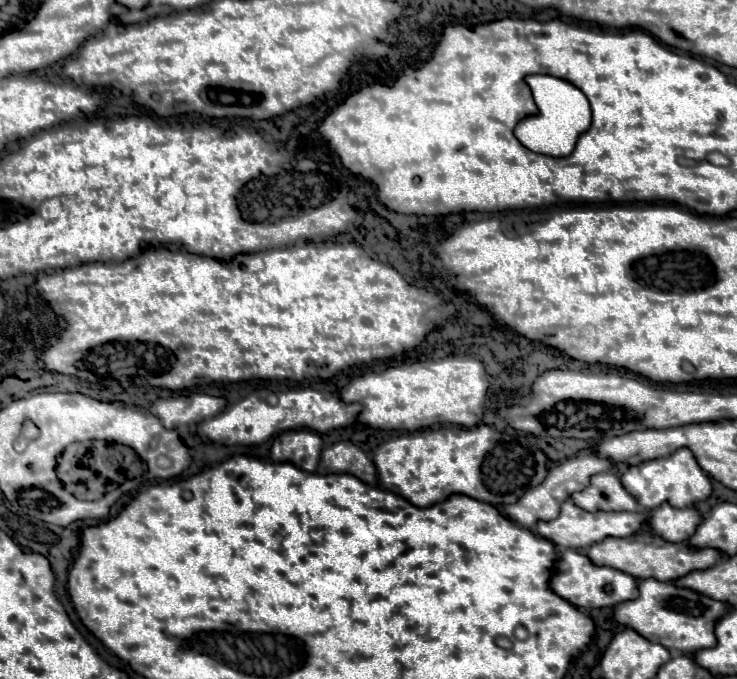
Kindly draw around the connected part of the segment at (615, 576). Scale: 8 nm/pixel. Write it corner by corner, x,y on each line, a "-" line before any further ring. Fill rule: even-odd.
562,550
558,554
556,570
552,576
552,590
582,610
606,608
606,606
616,606
634,600
636,588
638,588
638,580
634,576
610,566
596,566
584,552

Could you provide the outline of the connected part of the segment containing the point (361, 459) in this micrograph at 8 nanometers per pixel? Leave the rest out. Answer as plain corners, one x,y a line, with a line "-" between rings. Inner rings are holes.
340,442
322,452
322,460
318,466
320,474
332,474
332,472
346,472
368,486
378,486
378,476
376,476
376,466
374,462
366,456
364,450
360,450
352,442

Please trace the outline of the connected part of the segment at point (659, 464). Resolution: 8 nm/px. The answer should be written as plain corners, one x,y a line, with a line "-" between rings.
680,448
678,452
656,458
656,460
646,460
642,464
630,466
622,476
620,476
624,488
638,500
638,504
646,510
654,510
660,504
668,502
674,508
688,508
694,506
700,500
706,500
712,492
710,478
696,462
692,452
688,448

